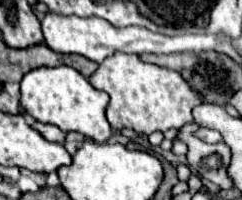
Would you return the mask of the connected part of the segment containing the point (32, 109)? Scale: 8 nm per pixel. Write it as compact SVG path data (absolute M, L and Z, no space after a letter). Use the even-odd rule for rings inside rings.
M69 65L37 67L21 81L21 107L25 113L41 123L57 125L63 131L77 131L97 143L107 141L111 135L111 125L105 119L107 103L107 93L91 87L91 83Z

